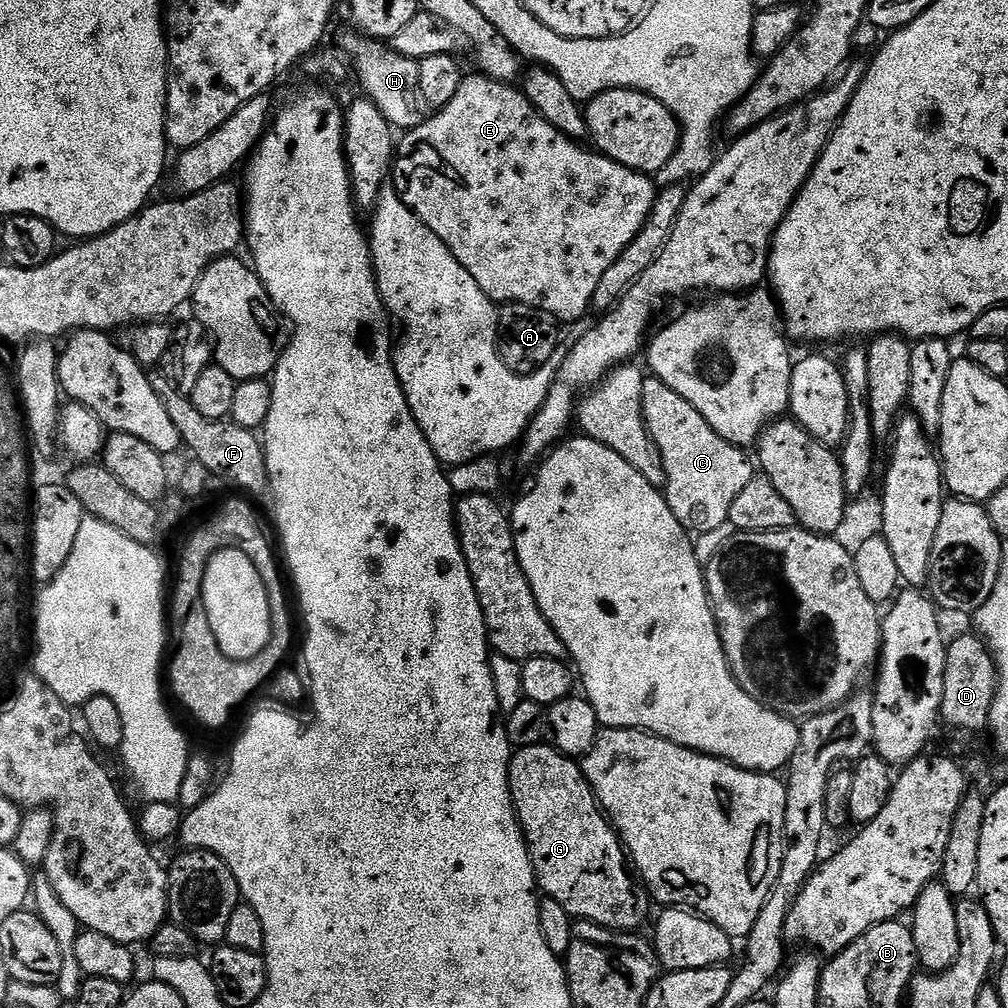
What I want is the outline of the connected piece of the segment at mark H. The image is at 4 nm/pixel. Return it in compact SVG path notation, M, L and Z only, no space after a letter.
M355 30L341 34L338 48L350 61L354 76L360 79L360 88L364 91L361 93L374 102L378 110L382 110L382 118L386 118L393 129L405 133L421 124L426 118L426 105L418 82L419 60L406 58L395 52L385 41L374 40Z

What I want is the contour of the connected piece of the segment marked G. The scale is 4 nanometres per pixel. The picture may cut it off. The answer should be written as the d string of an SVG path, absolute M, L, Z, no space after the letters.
M551 743L535 744L513 751L508 762L508 785L512 791L516 819L524 832L524 841L528 844L528 853L536 871L539 891L561 904L573 921L613 928L616 932L640 930L648 916L648 890L630 867L626 849L602 811L596 793L584 776L583 767L573 757L563 756Z

